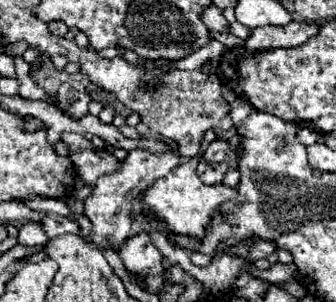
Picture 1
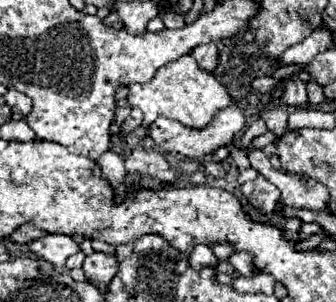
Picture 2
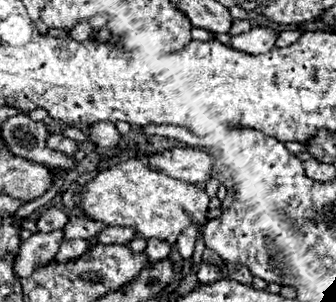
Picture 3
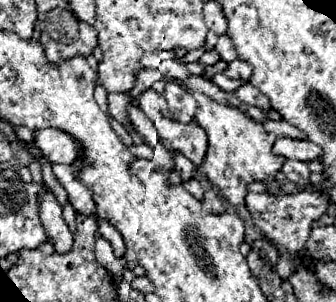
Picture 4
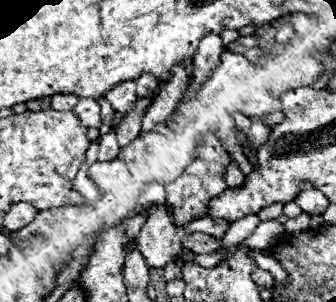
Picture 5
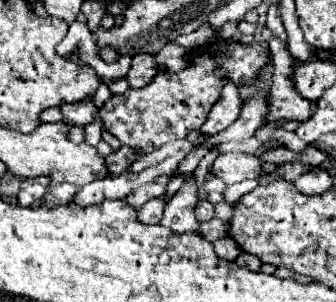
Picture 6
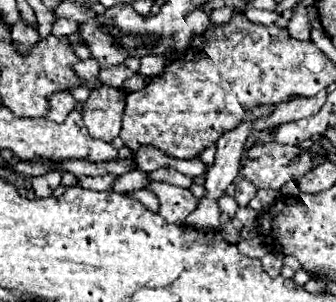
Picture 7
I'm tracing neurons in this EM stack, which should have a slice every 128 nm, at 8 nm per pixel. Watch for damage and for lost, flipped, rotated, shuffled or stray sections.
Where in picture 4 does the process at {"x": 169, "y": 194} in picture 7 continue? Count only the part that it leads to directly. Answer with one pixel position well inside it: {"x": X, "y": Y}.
{"x": 248, "y": 94}

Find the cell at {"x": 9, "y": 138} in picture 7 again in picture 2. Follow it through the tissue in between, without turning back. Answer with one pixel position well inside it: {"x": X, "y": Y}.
{"x": 180, "y": 90}

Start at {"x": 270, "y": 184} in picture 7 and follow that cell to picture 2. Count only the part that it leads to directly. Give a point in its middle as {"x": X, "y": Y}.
{"x": 174, "y": 137}

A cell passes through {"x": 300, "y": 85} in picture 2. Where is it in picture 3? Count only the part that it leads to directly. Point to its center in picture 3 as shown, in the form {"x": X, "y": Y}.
{"x": 54, "y": 219}

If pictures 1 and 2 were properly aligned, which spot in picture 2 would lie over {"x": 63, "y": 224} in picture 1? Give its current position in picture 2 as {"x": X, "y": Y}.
{"x": 287, "y": 88}

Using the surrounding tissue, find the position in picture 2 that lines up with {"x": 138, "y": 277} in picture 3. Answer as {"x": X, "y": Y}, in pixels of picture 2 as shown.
{"x": 218, "y": 37}

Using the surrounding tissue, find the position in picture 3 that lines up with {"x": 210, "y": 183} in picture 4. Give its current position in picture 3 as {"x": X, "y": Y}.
{"x": 102, "y": 141}

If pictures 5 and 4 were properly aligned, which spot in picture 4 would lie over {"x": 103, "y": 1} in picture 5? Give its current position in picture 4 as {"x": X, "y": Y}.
{"x": 314, "y": 36}

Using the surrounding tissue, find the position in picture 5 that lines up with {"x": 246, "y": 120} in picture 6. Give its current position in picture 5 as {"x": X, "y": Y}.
{"x": 123, "y": 214}

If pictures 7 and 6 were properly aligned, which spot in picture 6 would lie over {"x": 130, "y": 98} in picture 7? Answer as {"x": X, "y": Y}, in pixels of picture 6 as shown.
{"x": 104, "y": 103}

